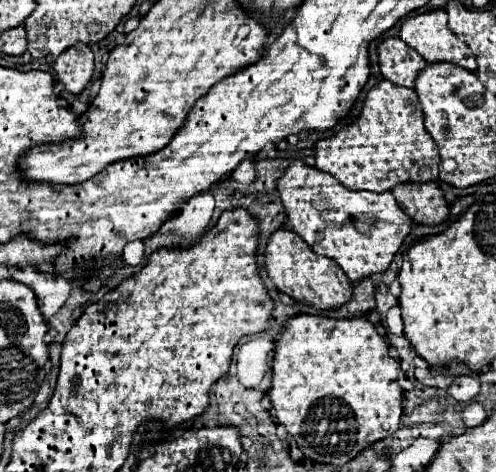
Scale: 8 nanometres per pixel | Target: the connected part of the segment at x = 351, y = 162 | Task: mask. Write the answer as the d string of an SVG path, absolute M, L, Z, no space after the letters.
M387 79L367 91L359 117L335 135L315 143L315 167L331 173L347 189L383 193L407 181L437 181L439 149L423 127L423 111L413 89Z

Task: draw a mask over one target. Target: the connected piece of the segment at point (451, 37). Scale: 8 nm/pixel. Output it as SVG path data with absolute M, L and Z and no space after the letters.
M433 9L433 11L421 13L421 15L409 17L409 19L401 25L399 37L401 37L409 47L413 47L427 63L449 61L449 63L459 65L459 67L465 67L465 69L469 69L469 71L475 71L475 69L477 69L477 61L475 61L475 55L471 53L471 49L469 49L463 41L459 41L459 39L455 37L455 33L447 27L447 13L445 13L445 9Z

